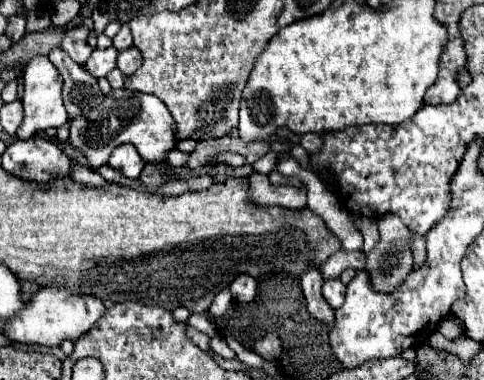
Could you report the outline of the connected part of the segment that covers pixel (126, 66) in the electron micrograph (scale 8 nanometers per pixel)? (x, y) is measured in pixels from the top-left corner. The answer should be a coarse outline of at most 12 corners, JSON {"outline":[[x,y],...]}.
{"outline":[[136,47],[118,51],[116,67],[128,77],[142,63]]}

